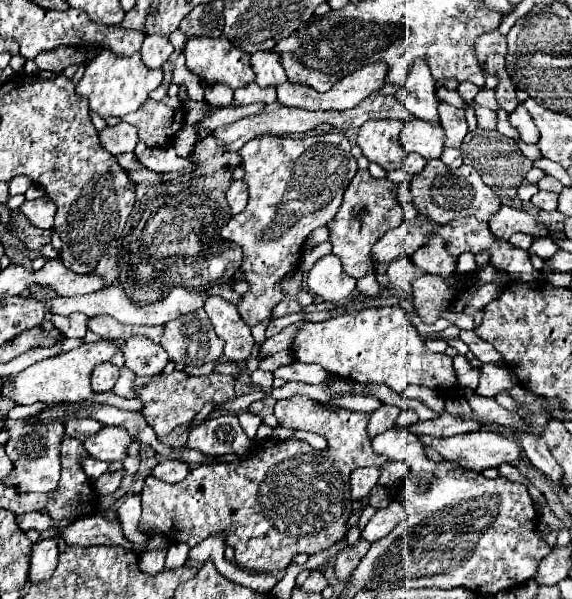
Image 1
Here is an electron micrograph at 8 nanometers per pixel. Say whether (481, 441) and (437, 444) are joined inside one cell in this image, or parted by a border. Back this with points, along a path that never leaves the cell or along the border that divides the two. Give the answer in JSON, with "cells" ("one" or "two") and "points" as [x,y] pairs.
{"cells":"one","points":[[459,444]]}

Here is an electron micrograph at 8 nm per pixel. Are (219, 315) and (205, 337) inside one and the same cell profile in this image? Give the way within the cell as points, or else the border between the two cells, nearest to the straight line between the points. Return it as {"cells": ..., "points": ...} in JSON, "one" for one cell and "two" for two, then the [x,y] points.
{"cells":"two","points":[[204,309],[207,313],[207,316],[209,317],[209,320],[211,321],[216,337],[221,338],[221,340],[224,342],[222,358]]}

